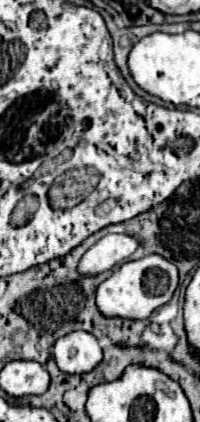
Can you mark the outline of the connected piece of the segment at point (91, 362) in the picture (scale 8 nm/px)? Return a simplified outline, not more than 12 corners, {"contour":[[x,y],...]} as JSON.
{"contour":[[72,331],[54,343],[64,373],[88,373],[102,361],[98,339]]}

